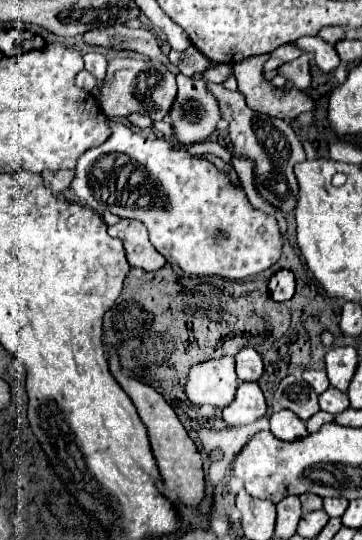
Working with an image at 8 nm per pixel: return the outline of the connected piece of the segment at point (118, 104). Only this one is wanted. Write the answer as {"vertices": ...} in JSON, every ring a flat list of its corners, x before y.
{"vertices":[[114,58,108,62,108,72,102,88,102,110,110,118,144,114,152,120,162,120,176,96,176,80,174,74,154,60,126,60]]}

